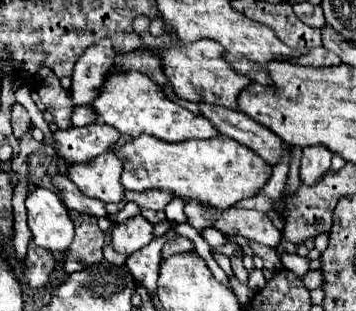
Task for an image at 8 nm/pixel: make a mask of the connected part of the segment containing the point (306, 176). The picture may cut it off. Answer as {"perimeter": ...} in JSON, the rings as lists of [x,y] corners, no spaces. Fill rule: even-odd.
{"perimeter":[[[324,145],[304,147],[304,157],[300,163],[300,179],[304,183],[316,183],[330,169],[332,153]]]}

